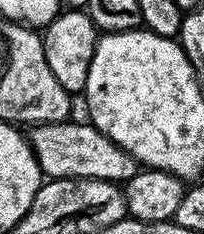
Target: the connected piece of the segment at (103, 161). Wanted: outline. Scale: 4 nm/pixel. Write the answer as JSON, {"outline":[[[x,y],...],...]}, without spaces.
{"outline":[[[68,119],[57,123],[45,123],[44,125],[32,125],[29,129],[31,149],[39,164],[39,170],[47,179],[61,177],[96,177],[102,181],[126,183],[133,179],[141,166],[129,151],[125,151],[113,139],[109,139],[90,123]]]}

